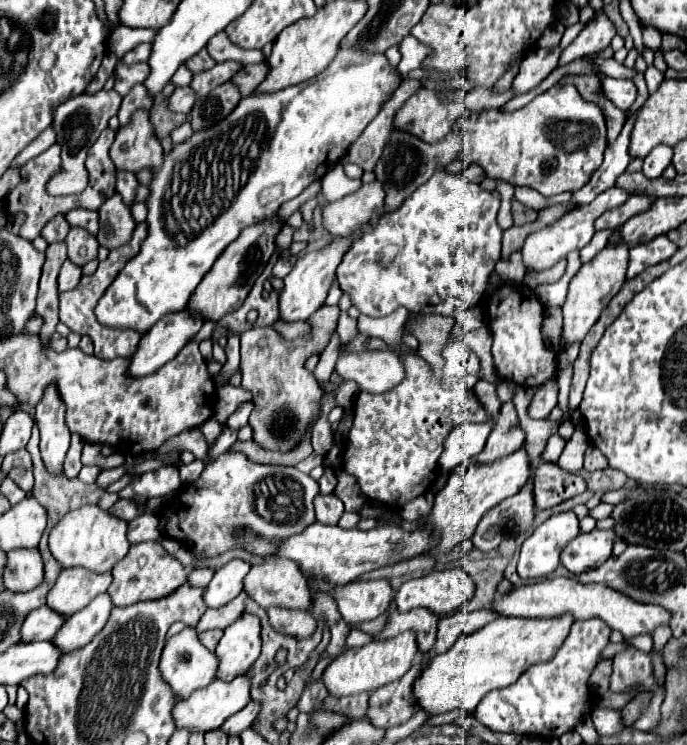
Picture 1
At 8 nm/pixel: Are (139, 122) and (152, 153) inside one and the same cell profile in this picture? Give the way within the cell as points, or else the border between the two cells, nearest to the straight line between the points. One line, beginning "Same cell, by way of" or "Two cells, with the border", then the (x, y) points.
Same cell, by way of (139, 140)

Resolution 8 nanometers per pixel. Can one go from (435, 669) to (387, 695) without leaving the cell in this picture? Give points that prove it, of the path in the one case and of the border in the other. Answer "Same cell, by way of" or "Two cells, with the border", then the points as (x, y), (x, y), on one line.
Two cells, with the border (419, 709), (417, 706), (414, 706), (411, 693), (413, 683), (422, 673), (425, 666), (425, 662), (422, 659)

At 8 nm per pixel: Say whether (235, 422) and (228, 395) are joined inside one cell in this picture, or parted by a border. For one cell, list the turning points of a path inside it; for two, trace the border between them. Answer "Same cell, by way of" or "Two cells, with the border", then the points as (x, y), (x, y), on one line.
Two cells, with the border (227, 423), (228, 418), (230, 418), (234, 410), (242, 402), (248, 402), (248, 400), (253, 402)

